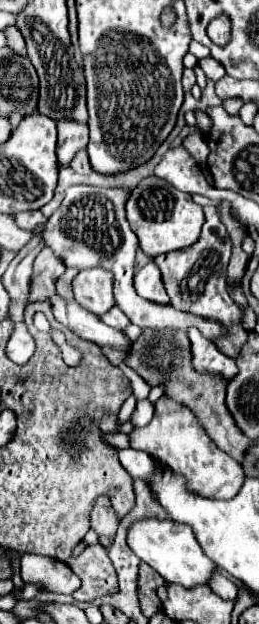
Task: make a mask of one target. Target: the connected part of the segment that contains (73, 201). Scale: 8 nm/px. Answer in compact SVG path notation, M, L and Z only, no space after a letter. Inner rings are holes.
M73 184L67 188L63 204L51 214L45 230L39 234L45 246L49 246L55 256L67 266L67 268L105 268L113 274L113 288L115 288L115 304L131 318L133 324L139 328L151 328L151 330L183 330L197 328L203 338L209 342L215 342L217 338L223 338L229 334L227 326L223 326L217 320L205 320L201 316L173 310L171 306L163 306L157 302L147 302L135 292L133 286L133 262L137 252L137 236L129 228L129 222L125 218L125 202L129 198L127 188L113 188L105 190L91 184ZM79 222L81 222L81 238L79 238Z

